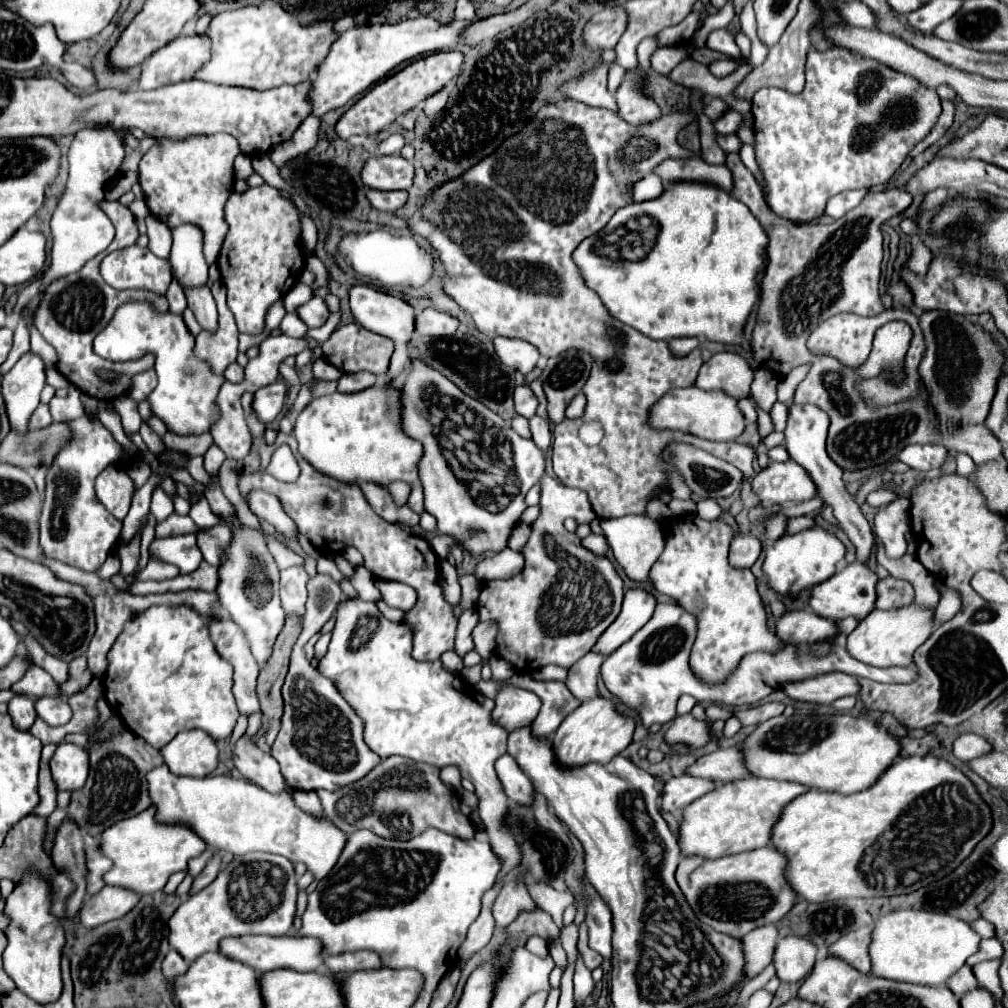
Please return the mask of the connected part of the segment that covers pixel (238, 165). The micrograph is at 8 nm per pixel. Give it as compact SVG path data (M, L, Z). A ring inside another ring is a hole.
M239 154L237 158L235 158L235 176L237 178L247 178L247 176L251 176L253 174L253 168L251 168L251 158L249 156L245 156L245 154Z

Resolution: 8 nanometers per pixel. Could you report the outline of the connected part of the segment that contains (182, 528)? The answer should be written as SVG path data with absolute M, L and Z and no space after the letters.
M173 514L173 516L169 516L167 520L163 520L155 526L155 538L167 538L167 536L185 534L185 532L191 532L191 530L197 530L197 526L189 516Z

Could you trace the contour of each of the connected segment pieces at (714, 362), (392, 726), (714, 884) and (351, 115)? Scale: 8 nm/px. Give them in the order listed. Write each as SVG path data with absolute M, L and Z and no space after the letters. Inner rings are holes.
M733 352L713 354L699 370L695 386L701 390L721 390L731 398L747 398L753 382L751 366Z
M359 598L345 600L337 608L337 624L333 628L331 644L327 654L319 660L317 668L337 686L343 698L365 722L365 744L375 754L379 754L381 758L399 754L437 768L457 766L461 770L461 778L467 778L475 786L475 794L479 796L479 816L487 826L493 850L499 852L499 858L503 862L499 878L503 878L511 868L519 866L519 848L515 846L515 842L511 842L509 834L503 834L503 830L499 830L499 818L503 818L503 810L507 810L507 796L503 794L503 790L499 790L493 762L495 758L505 754L509 732L493 720L491 712L495 708L495 702L491 698L485 698L475 688L471 696L471 690L463 684L459 684L457 688L457 676L445 670L441 660L417 662L411 656L411 628L401 622L389 622L373 602L365 602Z
M763 846L713 862L705 858L681 858L677 868L677 884L701 922L723 934L743 938L759 926L779 922L791 910L795 892L785 880L783 870L783 854L773 852L773 846Z
M435 52L425 58L417 58L409 62L405 68L395 72L393 76L381 80L377 86L373 86L361 100L357 100L335 124L335 132L339 138L349 138L353 134L377 134L385 126L389 126L399 114L415 108L419 102L427 100L433 92L441 90L445 84L449 84L463 64L461 52Z

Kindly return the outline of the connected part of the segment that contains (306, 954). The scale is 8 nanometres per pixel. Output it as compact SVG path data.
M237 936L237 938L223 938L219 942L219 952L229 956L231 960L237 960L255 972L271 972L277 968L291 968L291 970L321 970L323 968L323 954L319 948L319 942L315 938L289 938L289 936Z

